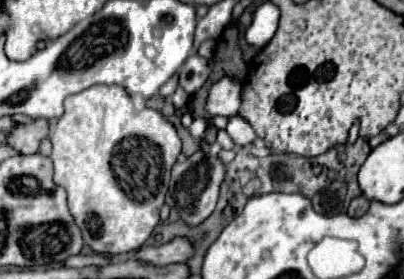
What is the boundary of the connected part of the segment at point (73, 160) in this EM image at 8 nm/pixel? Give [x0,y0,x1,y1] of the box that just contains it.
[50,85,182,255]

